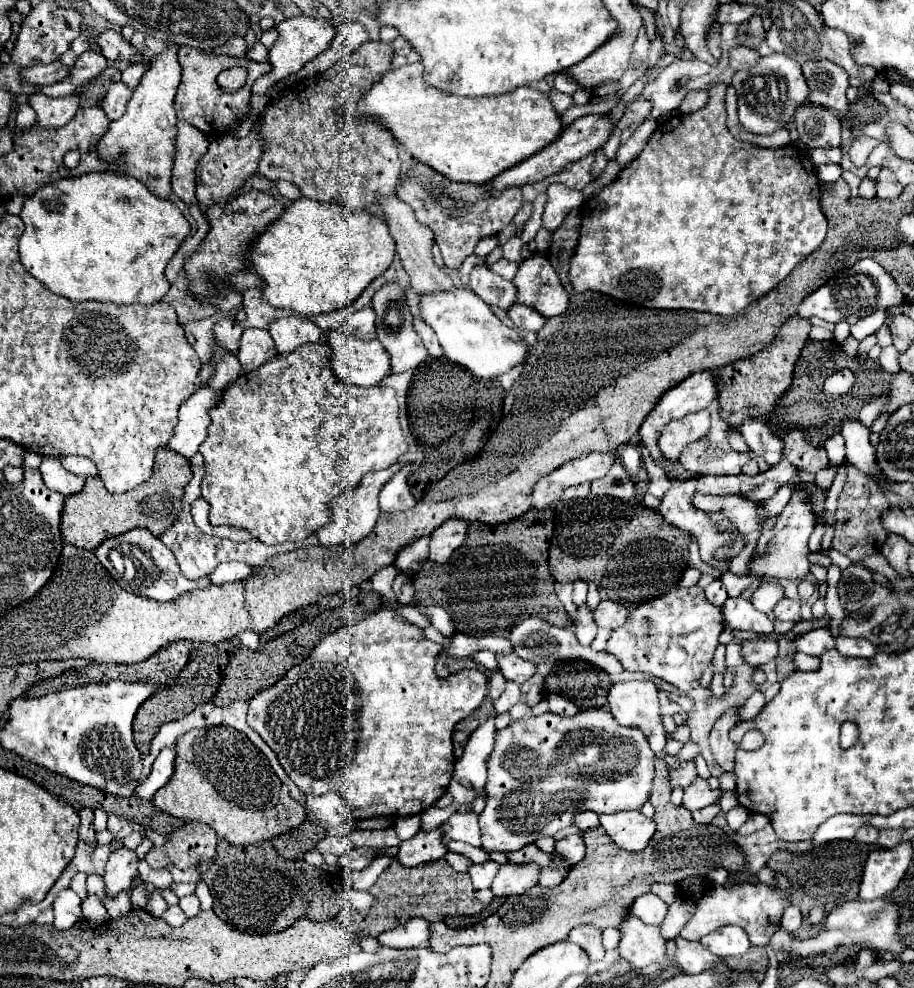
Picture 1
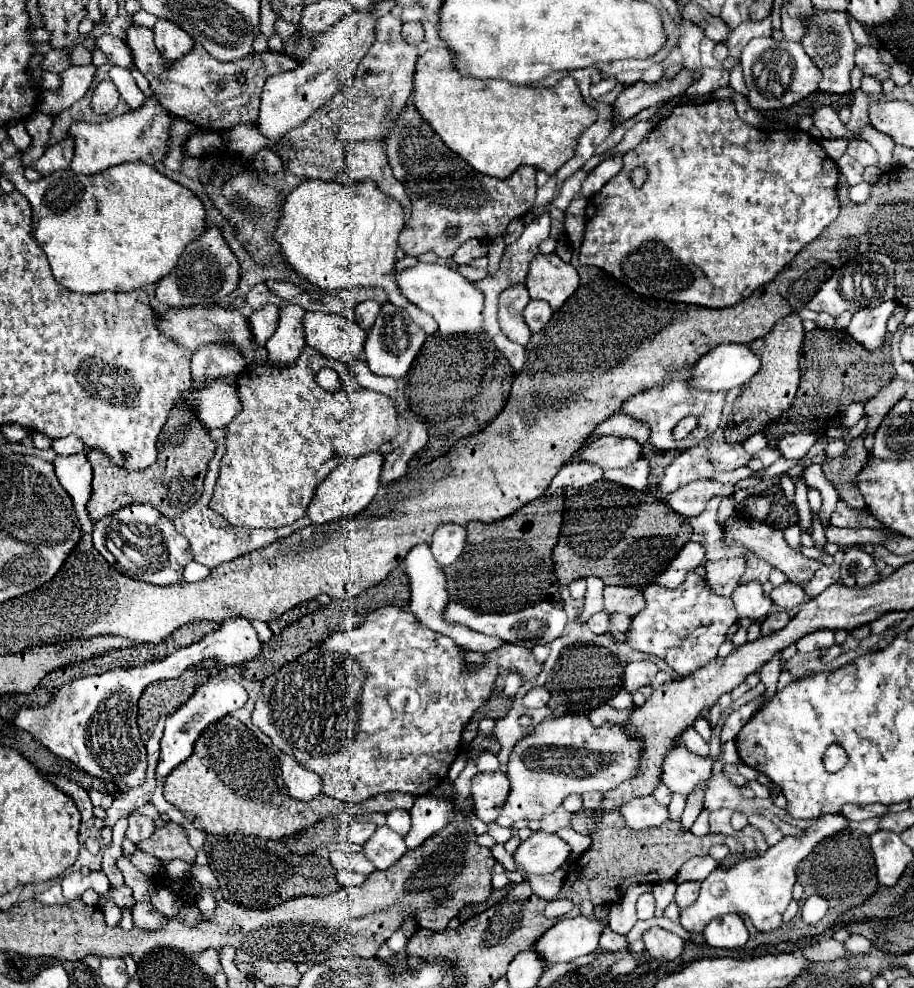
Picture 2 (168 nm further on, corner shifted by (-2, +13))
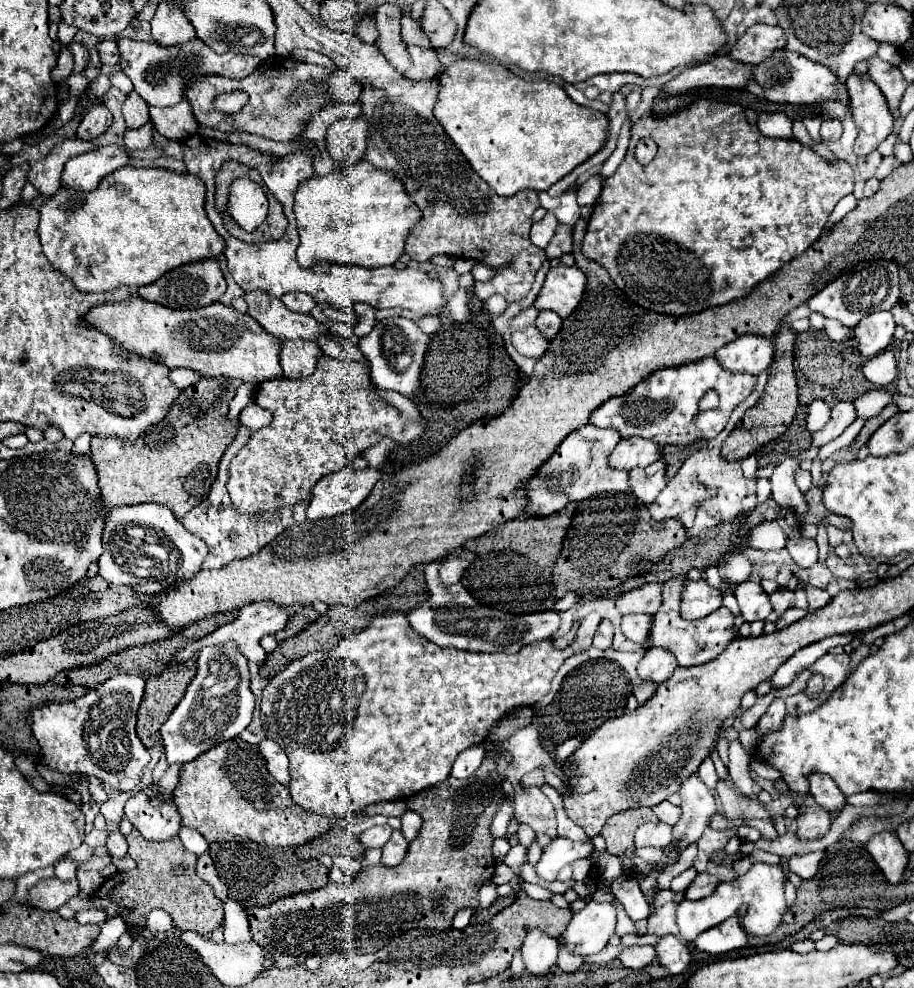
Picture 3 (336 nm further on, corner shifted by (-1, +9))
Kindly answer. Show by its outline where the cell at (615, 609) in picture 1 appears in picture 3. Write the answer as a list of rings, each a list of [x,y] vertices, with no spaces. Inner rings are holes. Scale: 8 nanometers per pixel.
[[[647,583],[615,599],[615,607],[621,615],[627,615],[627,613],[653,615],[657,613],[659,605],[661,605],[661,583]]]

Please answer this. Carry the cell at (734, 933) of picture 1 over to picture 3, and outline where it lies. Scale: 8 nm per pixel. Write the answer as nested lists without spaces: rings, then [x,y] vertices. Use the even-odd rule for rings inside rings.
[[[729,917],[727,921],[715,925],[713,929],[707,929],[695,939],[695,947],[711,955],[729,953],[745,945],[747,945],[747,933],[741,929],[737,917]]]

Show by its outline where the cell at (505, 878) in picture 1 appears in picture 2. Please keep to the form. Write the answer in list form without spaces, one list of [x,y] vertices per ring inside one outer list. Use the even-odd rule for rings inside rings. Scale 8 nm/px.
[[[538,831],[538,833],[532,833],[518,847],[518,851],[514,853],[514,859],[522,871],[544,875],[560,869],[570,853],[572,853],[570,845],[562,841],[556,833]]]

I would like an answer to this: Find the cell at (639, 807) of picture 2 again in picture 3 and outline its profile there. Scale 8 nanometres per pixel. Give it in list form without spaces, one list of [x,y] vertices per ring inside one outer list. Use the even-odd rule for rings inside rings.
[[[661,801],[659,805],[655,805],[655,807],[653,807],[653,813],[657,815],[657,819],[659,819],[659,821],[673,825],[673,823],[677,823],[677,817],[679,817],[681,809],[679,809],[679,807],[675,807],[675,805],[671,805],[669,801]]]

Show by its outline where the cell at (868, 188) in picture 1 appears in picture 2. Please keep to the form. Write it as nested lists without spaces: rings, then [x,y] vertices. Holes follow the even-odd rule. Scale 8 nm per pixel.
[[[860,183],[856,187],[850,187],[850,199],[854,203],[862,203],[868,197],[868,193],[870,193],[870,185],[868,183]]]

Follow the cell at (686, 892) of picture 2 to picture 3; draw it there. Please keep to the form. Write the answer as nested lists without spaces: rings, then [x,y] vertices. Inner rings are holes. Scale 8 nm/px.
[[[699,873],[693,883],[685,889],[685,899],[701,899],[701,897],[707,897],[709,893],[713,893],[713,889],[717,887],[719,879],[715,879],[713,875],[709,873]]]

